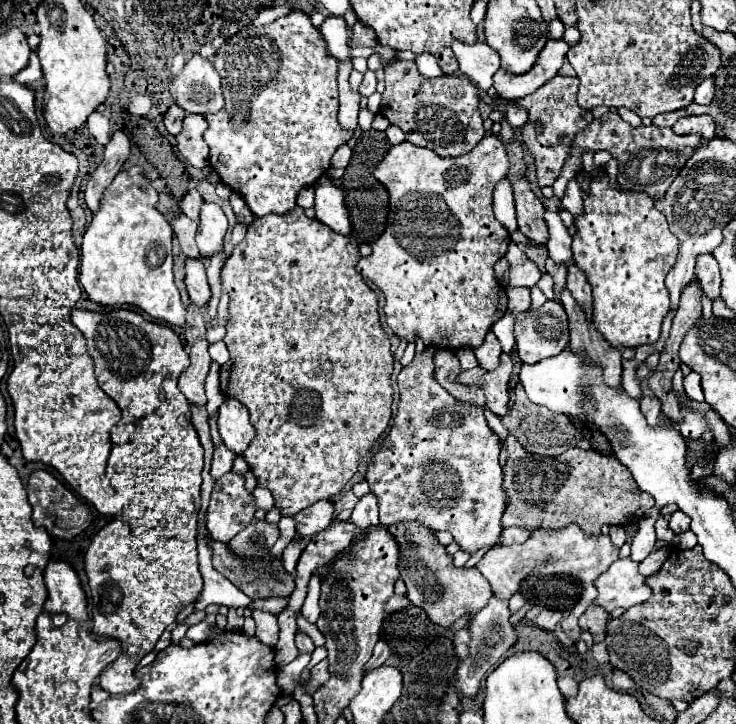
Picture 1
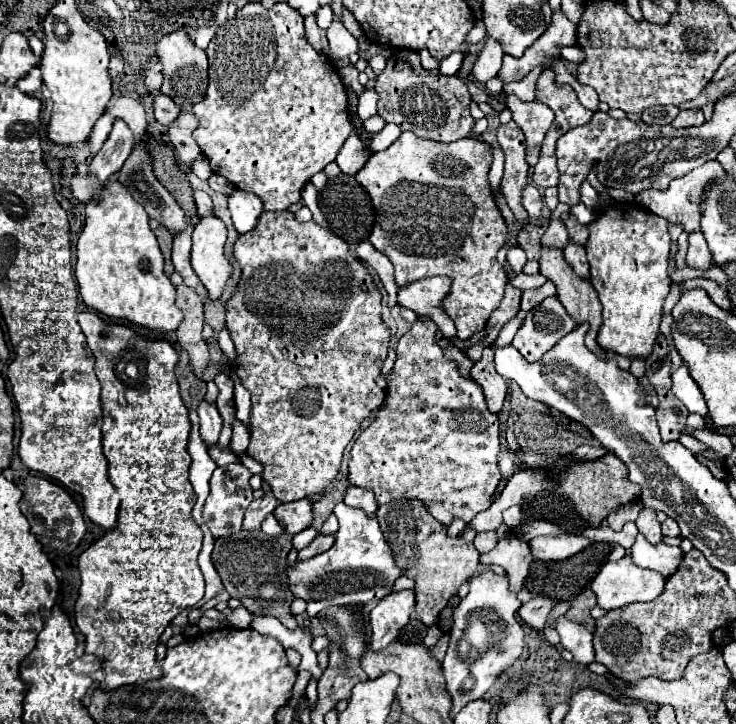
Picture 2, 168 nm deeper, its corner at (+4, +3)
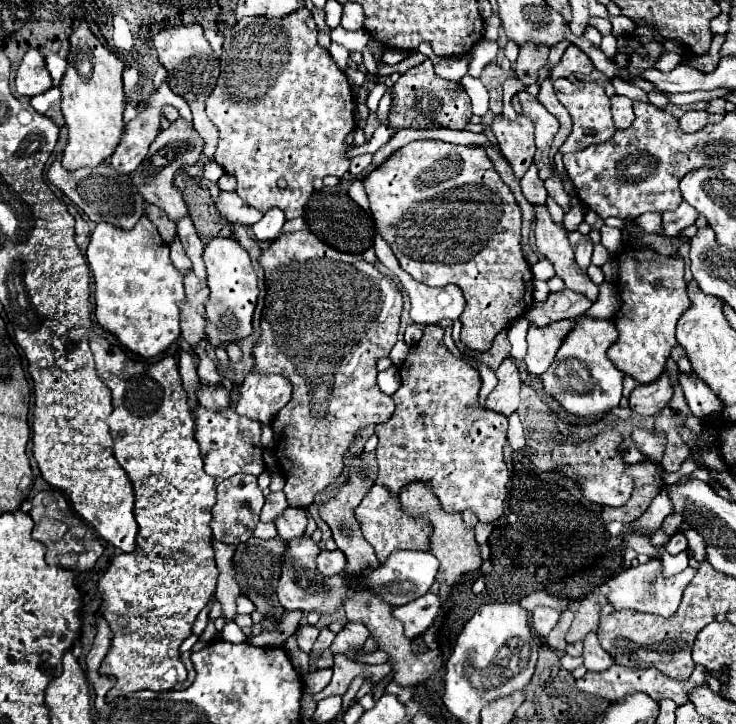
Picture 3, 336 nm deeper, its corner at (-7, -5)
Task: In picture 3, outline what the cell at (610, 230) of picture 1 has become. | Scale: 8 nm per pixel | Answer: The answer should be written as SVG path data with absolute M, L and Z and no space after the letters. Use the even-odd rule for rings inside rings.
M625 247L621 255L623 257L617 257L621 265L619 279L615 283L621 297L621 309L615 315L619 339L609 347L607 355L625 375L633 377L641 385L647 385L657 381L665 371L665 361L669 359L671 349L677 345L677 319L689 307L683 259L663 257L645 247Z

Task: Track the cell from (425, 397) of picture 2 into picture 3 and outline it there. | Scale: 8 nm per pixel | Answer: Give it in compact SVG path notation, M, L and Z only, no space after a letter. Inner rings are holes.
M439 325L425 327L423 339L409 349L399 375L401 387L391 395L395 413L389 417L389 421L375 427L379 435L377 483L399 495L399 491L411 481L429 481L445 511L473 509L481 523L493 523L505 511L505 495L511 478L511 472L503 461L507 417L479 407L481 377L469 361L457 359L447 351L443 343L443 327Z

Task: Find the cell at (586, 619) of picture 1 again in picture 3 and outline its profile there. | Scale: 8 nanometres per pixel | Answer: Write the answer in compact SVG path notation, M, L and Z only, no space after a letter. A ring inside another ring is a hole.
M589 593L585 599L579 601L579 607L575 611L573 623L565 635L567 643L575 643L585 639L589 631L595 631L599 625L599 611L607 605L607 597L601 593Z

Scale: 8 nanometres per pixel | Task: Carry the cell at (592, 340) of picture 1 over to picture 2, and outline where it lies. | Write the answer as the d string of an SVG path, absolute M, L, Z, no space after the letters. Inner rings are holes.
M542 249L542 257L540 257L540 273L544 277L548 277L554 285L556 285L556 297L560 299L560 303L564 305L564 309L568 311L568 315L580 325L580 323L588 323L590 329L588 329L588 335L586 335L586 347L590 347L590 351L594 351L596 355L600 353L602 357L606 357L606 351L596 343L596 335L598 335L598 329L602 325L602 305L598 301L598 293L596 289L592 287L592 283L588 279L580 279L572 269L570 265L564 261L562 257L562 251L546 251Z

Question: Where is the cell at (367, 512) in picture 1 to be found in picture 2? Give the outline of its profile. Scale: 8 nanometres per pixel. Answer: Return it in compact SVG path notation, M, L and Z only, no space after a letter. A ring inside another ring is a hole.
M338 503L334 507L334 515L338 517L338 523L340 523L340 529L336 533L336 543L326 553L320 553L312 559L306 559L306 561L296 561L296 565L292 569L288 567L290 591L294 593L294 597L308 601L306 613L310 617L320 613L328 605L352 605L352 603L380 601L382 597L392 593L394 581L402 575L402 569L396 567L392 553L390 553L390 547L382 537L382 531L378 527L376 517L368 519L368 515L364 515L364 511L360 511L358 507L348 507L346 503Z

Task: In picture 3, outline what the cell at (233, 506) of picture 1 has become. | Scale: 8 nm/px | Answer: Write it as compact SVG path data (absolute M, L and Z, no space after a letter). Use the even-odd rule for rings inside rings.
M235 475L231 479L221 481L217 485L217 503L211 511L213 513L213 519L211 519L213 539L227 543L227 545L245 543L253 535L255 525L259 523L259 511L261 511L263 503L265 503L265 499L257 485L255 475Z

